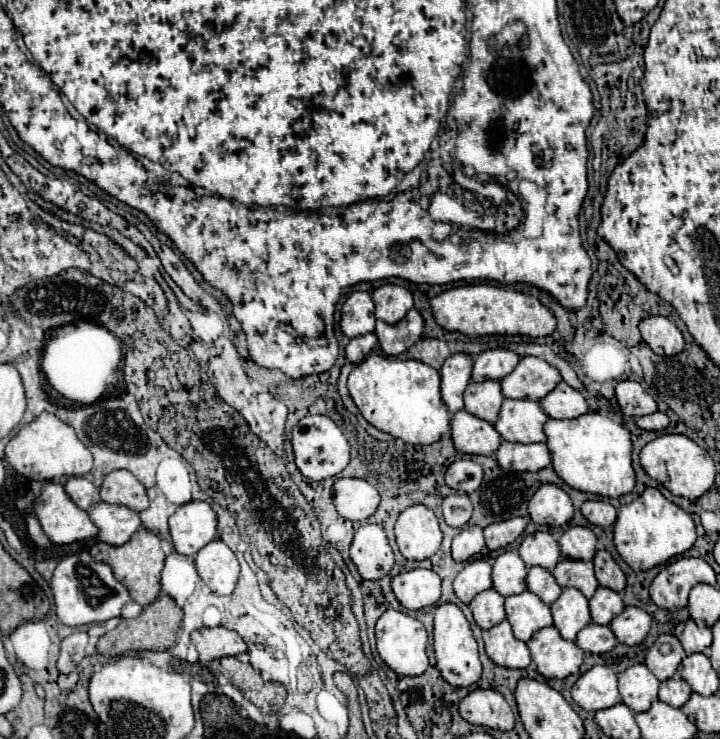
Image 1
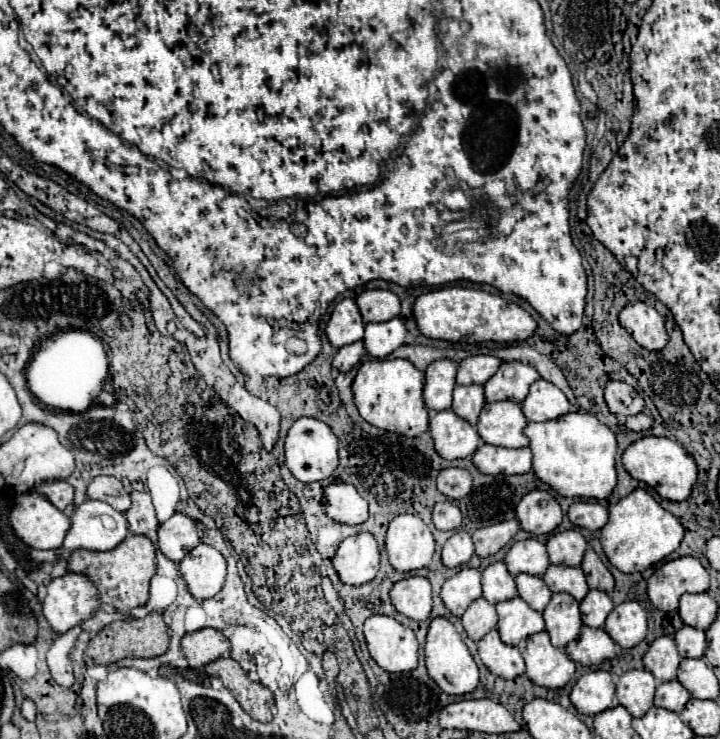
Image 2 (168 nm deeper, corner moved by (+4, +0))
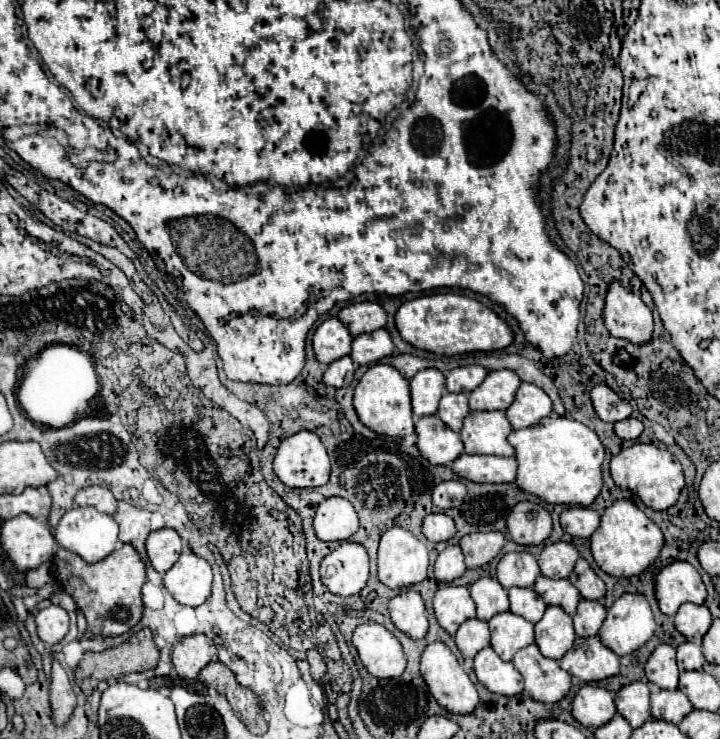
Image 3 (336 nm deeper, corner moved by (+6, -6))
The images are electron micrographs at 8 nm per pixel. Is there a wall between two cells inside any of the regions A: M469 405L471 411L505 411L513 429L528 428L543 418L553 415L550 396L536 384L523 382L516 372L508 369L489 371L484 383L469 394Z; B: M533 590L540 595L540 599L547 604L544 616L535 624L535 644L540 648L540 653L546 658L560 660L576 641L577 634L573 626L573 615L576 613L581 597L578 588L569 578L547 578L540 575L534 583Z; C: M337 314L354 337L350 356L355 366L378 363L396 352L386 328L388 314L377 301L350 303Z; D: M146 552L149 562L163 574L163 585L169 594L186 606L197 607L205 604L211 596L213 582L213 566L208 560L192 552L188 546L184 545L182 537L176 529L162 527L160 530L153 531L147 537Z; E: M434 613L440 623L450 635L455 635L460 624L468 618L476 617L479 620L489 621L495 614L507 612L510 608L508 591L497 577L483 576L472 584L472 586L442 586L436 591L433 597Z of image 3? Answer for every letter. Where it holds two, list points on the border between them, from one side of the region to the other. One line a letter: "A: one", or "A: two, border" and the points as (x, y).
A: two, border (523, 382), (517, 388), (515, 398), (504, 410)
B: two, border (547, 605), (559, 605), (572, 617)
C: two, border (385, 327), (380, 327), (368, 333), (361, 333), (354, 337)
D: two, border (184, 545), (179, 558), (162, 573)
E: two, border (469, 587), (471, 598), (475, 604), (475, 616)

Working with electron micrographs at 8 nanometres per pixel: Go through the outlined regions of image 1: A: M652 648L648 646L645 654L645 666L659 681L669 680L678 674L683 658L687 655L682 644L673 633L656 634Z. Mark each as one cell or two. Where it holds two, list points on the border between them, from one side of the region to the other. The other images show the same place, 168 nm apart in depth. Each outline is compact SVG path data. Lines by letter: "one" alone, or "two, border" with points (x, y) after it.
A: one

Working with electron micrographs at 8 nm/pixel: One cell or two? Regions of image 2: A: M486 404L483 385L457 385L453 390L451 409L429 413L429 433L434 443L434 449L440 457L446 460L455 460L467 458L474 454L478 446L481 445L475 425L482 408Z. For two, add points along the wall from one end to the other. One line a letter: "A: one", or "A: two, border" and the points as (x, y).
A: two, border (451, 408), (457, 415), (474, 426)

